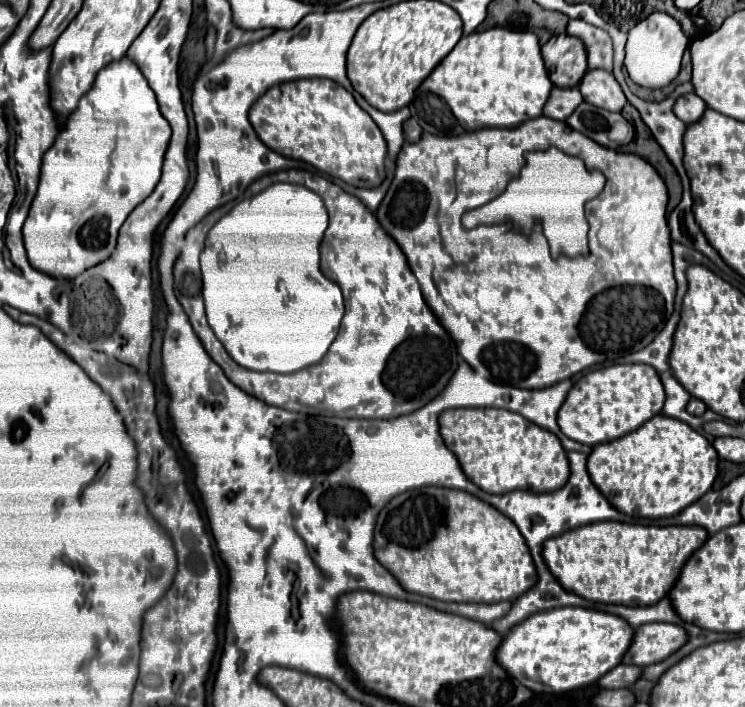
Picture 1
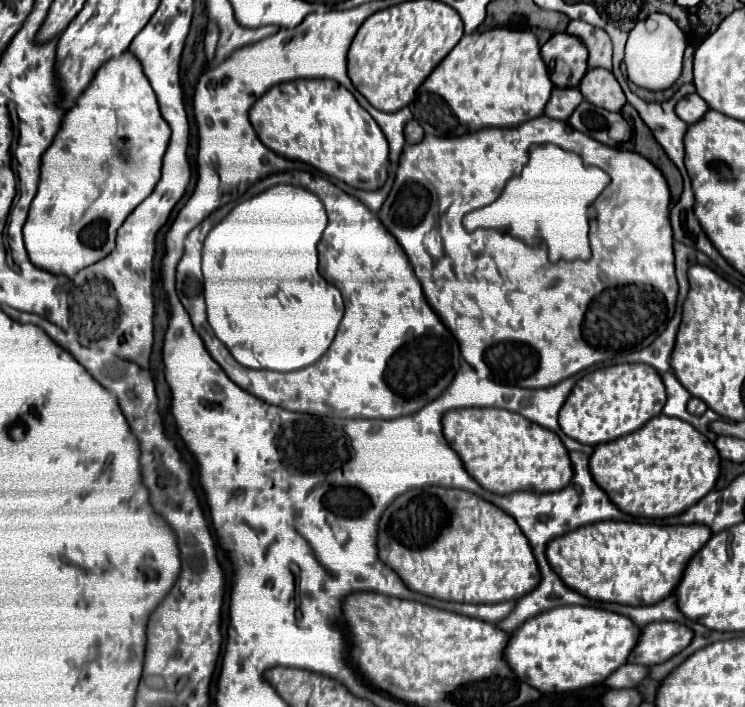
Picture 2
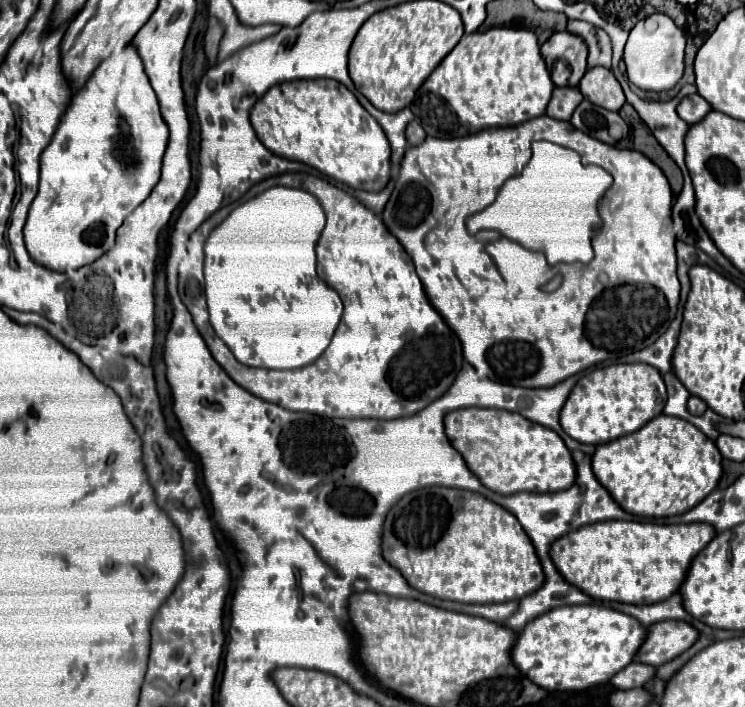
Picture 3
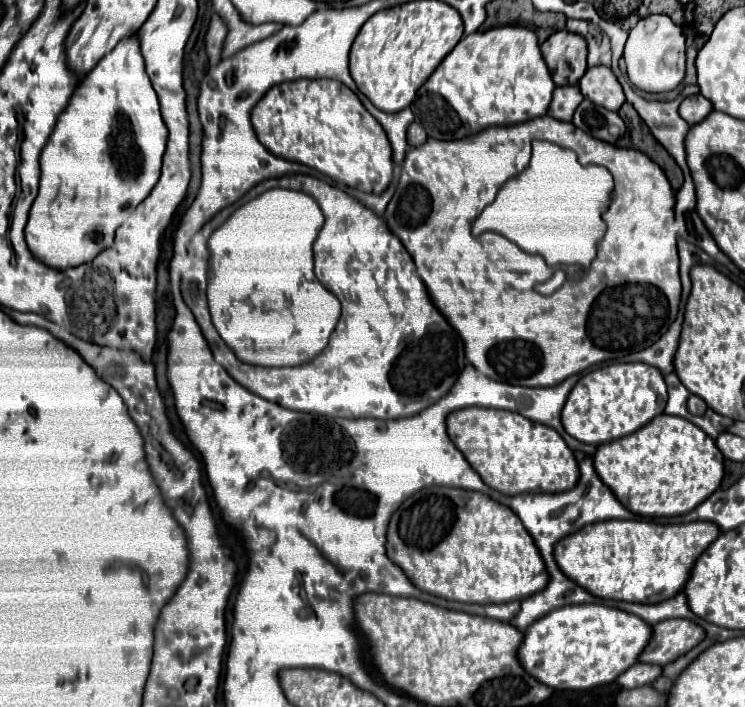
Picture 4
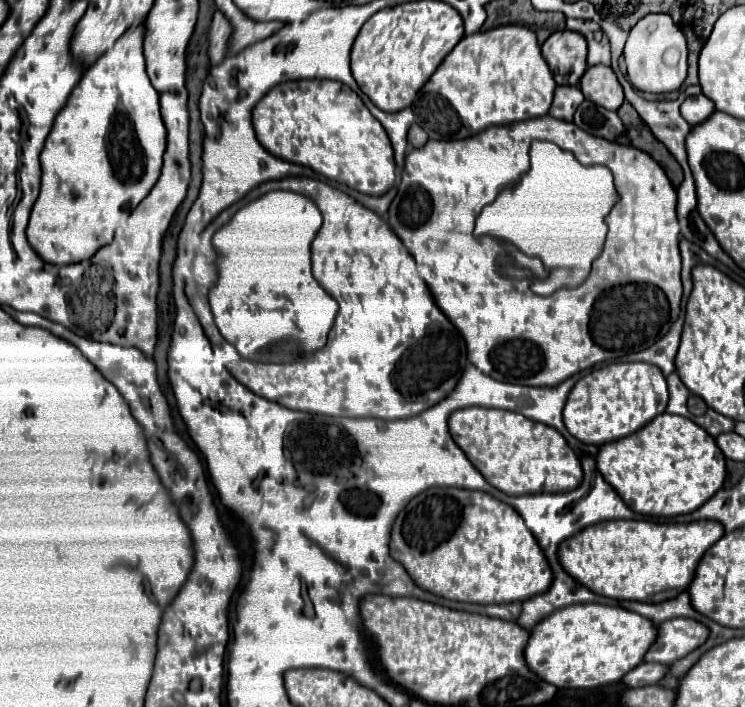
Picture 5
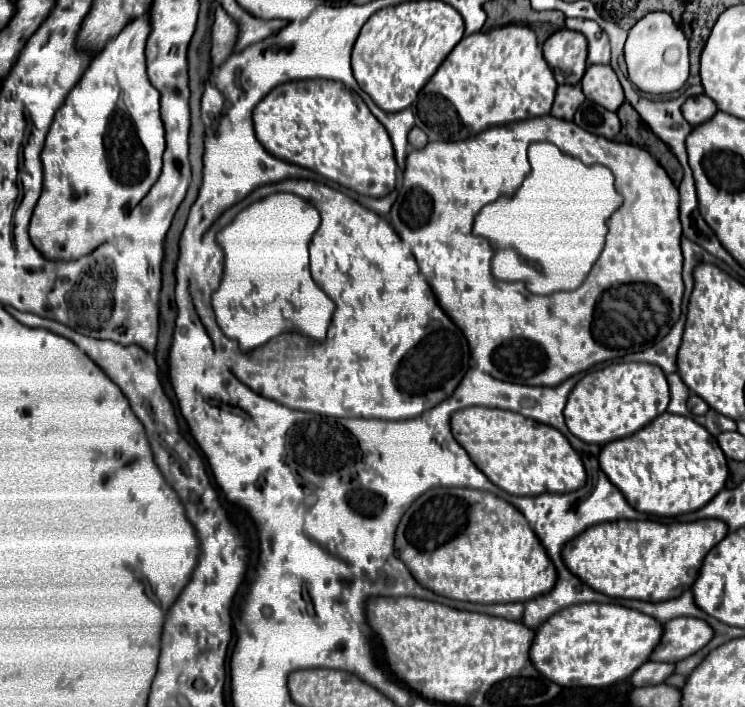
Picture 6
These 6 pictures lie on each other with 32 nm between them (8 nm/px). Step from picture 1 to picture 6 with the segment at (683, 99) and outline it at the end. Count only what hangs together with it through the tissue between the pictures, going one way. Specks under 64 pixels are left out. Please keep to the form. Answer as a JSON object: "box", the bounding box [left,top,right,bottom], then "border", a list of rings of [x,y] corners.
{"box":[682,94,716,126],"border":[[[700,94],[700,96],[692,96],[692,98],[688,98],[684,104],[682,104],[682,116],[688,120],[688,124],[692,124],[692,126],[698,126],[698,124],[702,124],[704,120],[710,120],[714,114],[716,114],[716,104],[708,98],[708,96],[704,96],[704,94]]]}

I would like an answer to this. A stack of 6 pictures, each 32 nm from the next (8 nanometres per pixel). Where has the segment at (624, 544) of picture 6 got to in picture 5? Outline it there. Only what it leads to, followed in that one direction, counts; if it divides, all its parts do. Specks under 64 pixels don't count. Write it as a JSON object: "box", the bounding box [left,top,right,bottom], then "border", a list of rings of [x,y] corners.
{"box":[558,520,724,602],"border":[[[612,520],[586,526],[558,548],[562,568],[588,590],[614,600],[660,602],[688,588],[696,560],[724,534],[712,520],[656,524],[650,520]]]}

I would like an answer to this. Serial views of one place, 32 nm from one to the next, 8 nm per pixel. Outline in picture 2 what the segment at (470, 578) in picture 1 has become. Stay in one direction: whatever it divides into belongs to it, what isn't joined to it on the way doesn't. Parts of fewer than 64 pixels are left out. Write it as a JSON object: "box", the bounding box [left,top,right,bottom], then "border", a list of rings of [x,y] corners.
{"box":[378,488,540,604],"border":[[[416,488],[398,496],[380,516],[378,522],[378,558],[390,566],[408,590],[448,602],[494,604],[518,600],[540,582],[540,572],[532,548],[520,528],[506,512],[482,500],[476,494],[454,488]]]}

